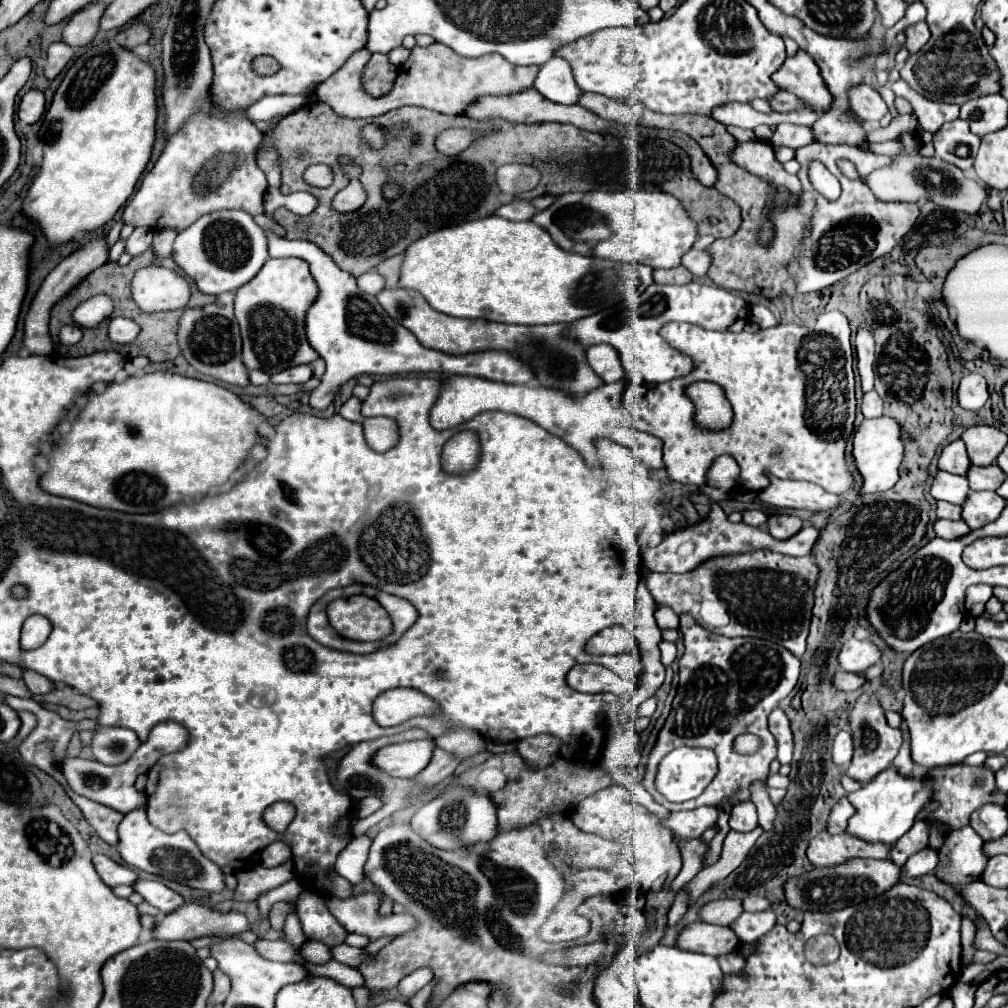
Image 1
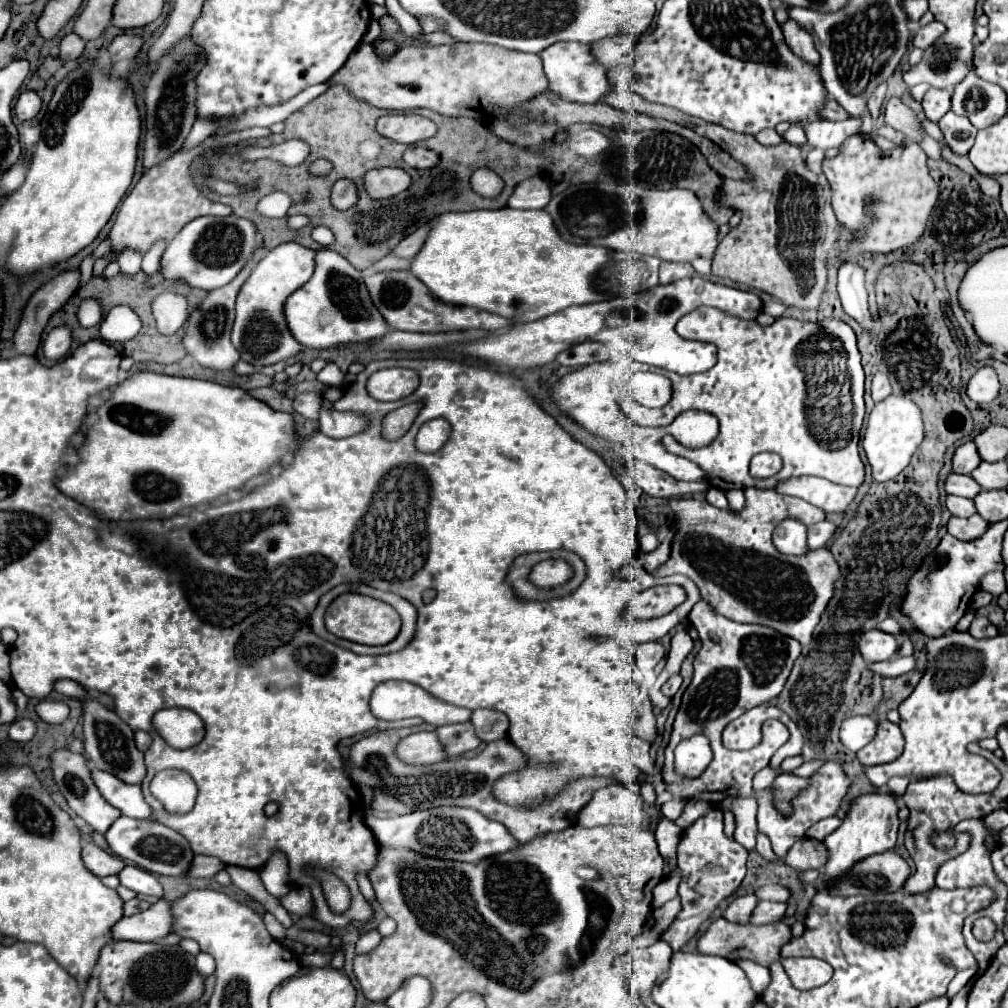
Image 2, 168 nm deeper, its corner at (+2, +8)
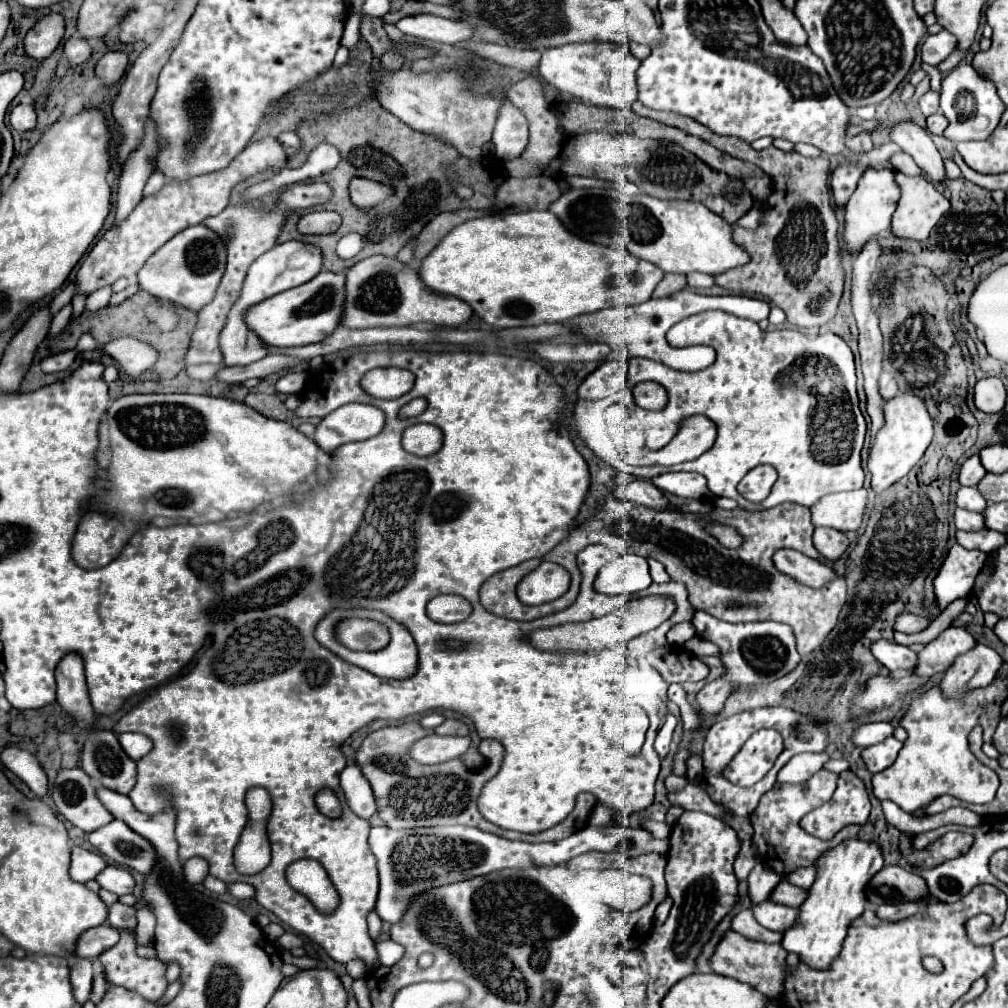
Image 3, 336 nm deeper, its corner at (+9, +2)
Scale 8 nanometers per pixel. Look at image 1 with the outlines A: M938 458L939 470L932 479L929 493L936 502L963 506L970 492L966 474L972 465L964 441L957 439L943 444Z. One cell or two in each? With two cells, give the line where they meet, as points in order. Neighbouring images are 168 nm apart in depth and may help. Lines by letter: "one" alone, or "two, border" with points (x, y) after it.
A: two, border (939, 470), (942, 469), (965, 476)

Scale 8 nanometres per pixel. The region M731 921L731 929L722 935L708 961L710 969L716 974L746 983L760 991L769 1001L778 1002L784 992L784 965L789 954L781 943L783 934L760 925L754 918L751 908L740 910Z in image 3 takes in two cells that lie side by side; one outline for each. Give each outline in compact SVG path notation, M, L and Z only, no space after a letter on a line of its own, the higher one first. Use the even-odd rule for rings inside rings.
M751 908L740 910L737 915L732 917L731 928L737 933L744 935L747 939L763 941L763 943L777 943L783 939L783 934L770 931L756 921Z
M731 928L722 935L722 939L716 945L708 965L714 973L746 983L760 991L769 1001L778 1002L782 992L784 992L786 976L784 965L788 954L781 942L754 941L747 939Z

